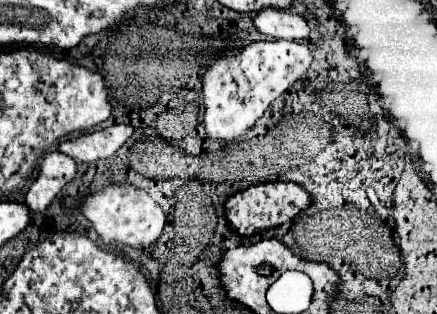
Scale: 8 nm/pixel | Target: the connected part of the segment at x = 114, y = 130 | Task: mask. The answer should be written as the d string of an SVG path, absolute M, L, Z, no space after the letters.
M113 124L109 128L79 136L75 140L61 142L59 152L75 158L77 162L93 164L97 160L113 156L131 136L133 136L133 128L129 124Z

